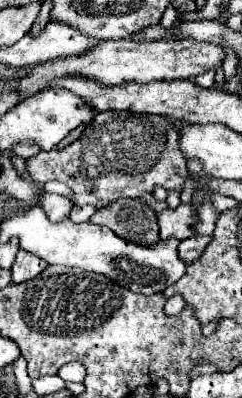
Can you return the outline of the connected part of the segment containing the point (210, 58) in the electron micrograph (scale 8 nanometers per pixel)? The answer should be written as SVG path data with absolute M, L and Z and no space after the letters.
M100 40L92 50L58 58L40 66L32 68L32 76L20 80L18 98L24 100L28 96L34 96L40 92L40 88L50 86L50 82L64 74L84 74L92 78L98 84L116 86L122 82L152 82L152 80L178 80L178 78L194 78L198 74L204 74L206 70L216 70L222 66L222 60L226 58L226 52L218 46L196 42L196 40L154 40L154 42L134 42L134 40Z

